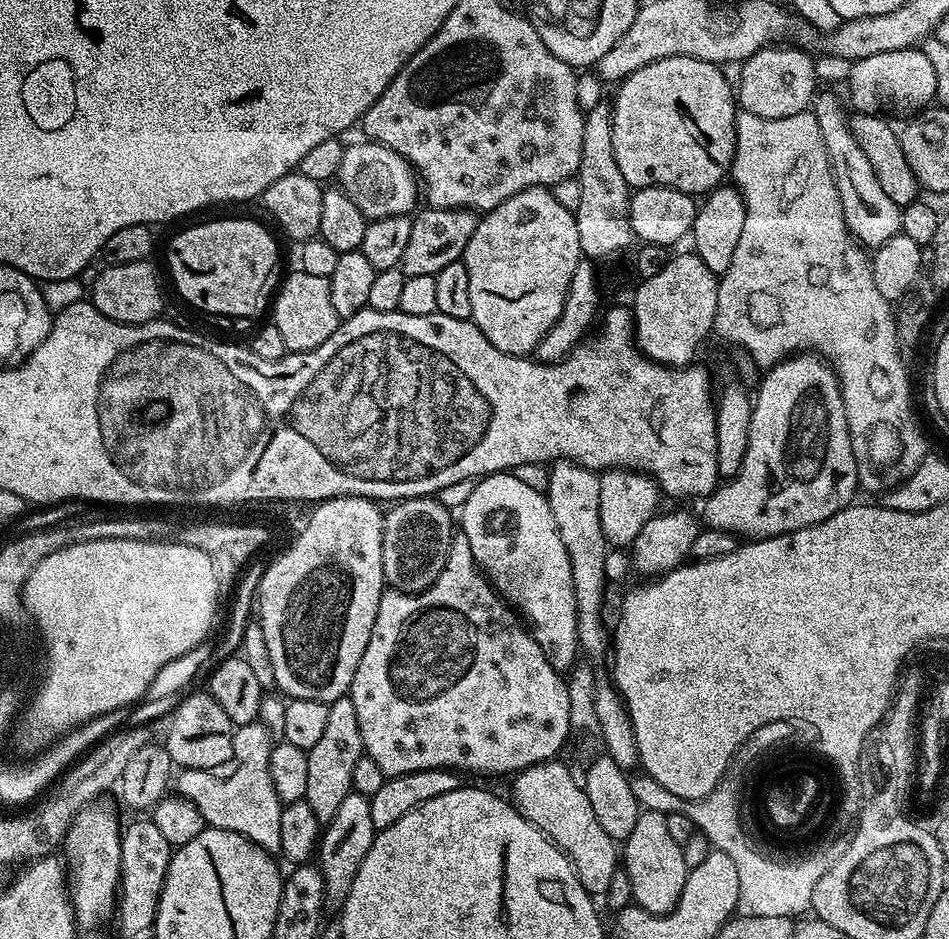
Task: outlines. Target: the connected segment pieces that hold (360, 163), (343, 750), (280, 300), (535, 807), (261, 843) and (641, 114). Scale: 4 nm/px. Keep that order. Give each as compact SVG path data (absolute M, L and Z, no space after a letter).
M367 138L361 144L348 144L342 154L338 187L362 210L365 220L407 216L417 211L418 173L402 154Z
M351 695L339 696L328 705L326 714L326 730L320 735L318 743L307 749L306 762L306 794L310 810L322 822L334 818L342 798L353 791L352 775L356 772L356 763L364 756L362 746L362 730L358 730L358 714L354 714L354 702Z
M293 270L285 280L283 277L279 281L278 291L270 304L270 320L278 326L278 334L282 334L282 342L286 342L288 352L309 352L322 346L322 342L334 334L341 319L330 302L328 278Z
M553 758L515 773L510 800L522 818L542 830L542 834L567 856L584 889L593 898L600 898L607 893L610 878L614 878L618 870L618 844L612 841L615 840L613 833L602 830L598 818L594 818L590 798L586 798L581 781L577 777L575 780L571 770L560 762Z
M260 722L239 725L232 737L232 772L221 774L210 768L185 768L175 773L174 788L179 795L198 806L207 827L234 830L262 850L276 854L282 842L280 823L284 804L274 790L268 769L273 743L274 737Z
M662 58L658 62L644 64L642 70L634 70L625 80L619 81L616 101L611 101L612 133L614 134L614 159L618 162L618 170L622 170L622 178L626 178L629 189L649 188L650 186L666 186L674 190L682 190L693 198L703 197L714 188L725 183L729 175L734 150L736 149L736 117L738 115L738 101L734 95L733 85L723 76L721 69L710 62L702 62L698 58Z

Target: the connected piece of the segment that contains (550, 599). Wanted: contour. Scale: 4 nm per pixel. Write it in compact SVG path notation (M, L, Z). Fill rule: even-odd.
M495 472L493 476L485 476L473 483L470 498L466 498L464 507L459 509L458 524L464 527L461 528L462 535L466 542L470 542L470 554L474 554L477 568L526 621L534 642L538 642L538 646L542 646L542 654L546 654L546 662L550 662L556 672L567 674L582 649L578 638L578 614L574 578L570 574L570 554L566 554L566 546L562 546L562 537L558 535L554 514L550 514L547 495L526 486L526 482L521 482L512 472Z

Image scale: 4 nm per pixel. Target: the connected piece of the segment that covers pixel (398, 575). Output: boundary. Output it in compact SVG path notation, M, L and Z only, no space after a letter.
M415 496L389 508L384 512L382 530L382 570L387 587L398 592L424 592L446 566L454 535L453 513L432 496Z

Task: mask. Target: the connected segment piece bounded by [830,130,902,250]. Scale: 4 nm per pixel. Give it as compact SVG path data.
M841 130L833 140L831 137L830 148L833 153L840 152L841 156L840 165L838 163L835 165L834 175L848 231L868 250L880 248L890 238L901 235L901 205L890 202L887 194L878 187L876 172L862 154L862 150L851 132Z

